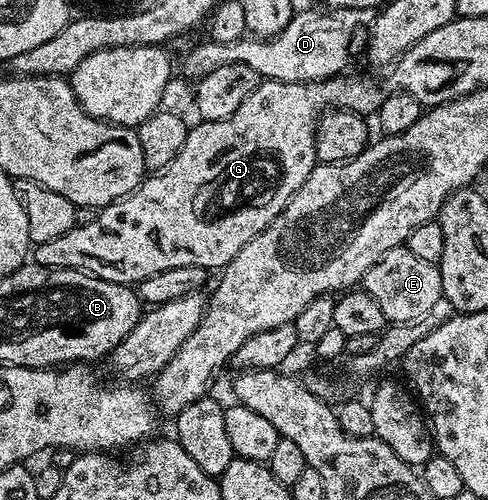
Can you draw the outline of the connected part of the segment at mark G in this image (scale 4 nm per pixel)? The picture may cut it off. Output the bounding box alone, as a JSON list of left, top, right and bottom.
[31,77,386,285]

